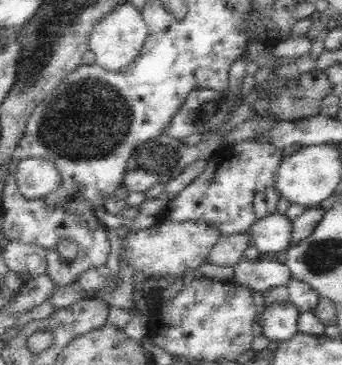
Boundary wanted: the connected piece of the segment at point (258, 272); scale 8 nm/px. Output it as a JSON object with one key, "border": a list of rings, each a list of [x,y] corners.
{"border":[[[246,256],[239,257],[233,268],[234,275],[229,278],[229,283],[261,292],[273,288],[280,291],[290,275],[286,263],[282,264],[278,260],[251,261]]]}

